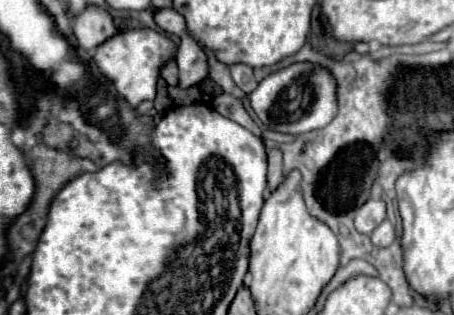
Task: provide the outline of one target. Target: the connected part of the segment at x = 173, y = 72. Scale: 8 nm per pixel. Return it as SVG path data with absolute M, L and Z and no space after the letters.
M171 61L167 65L163 65L161 69L161 77L169 83L169 85L177 85L179 83L179 73L177 73L177 65Z

